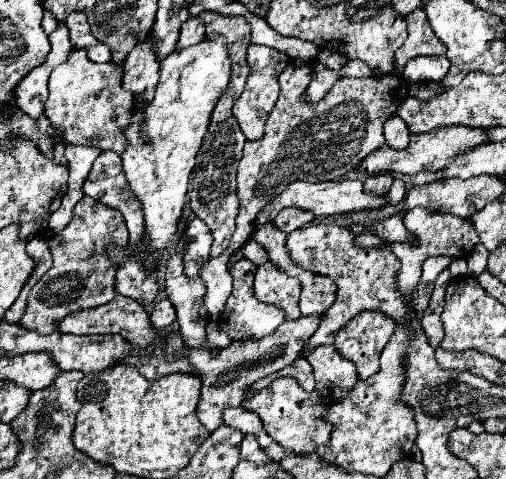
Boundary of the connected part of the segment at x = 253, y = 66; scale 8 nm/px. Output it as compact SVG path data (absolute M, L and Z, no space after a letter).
M250 44L250 48L248 48L250 76L248 76L248 82L246 82L242 96L238 98L238 102L232 108L234 118L238 120L238 126L244 132L246 140L260 140L264 136L264 122L266 122L268 114L272 112L272 106L278 100L278 90L280 90L278 88L278 76L288 66L288 62L290 62L290 58L286 54L274 50L274 48Z

